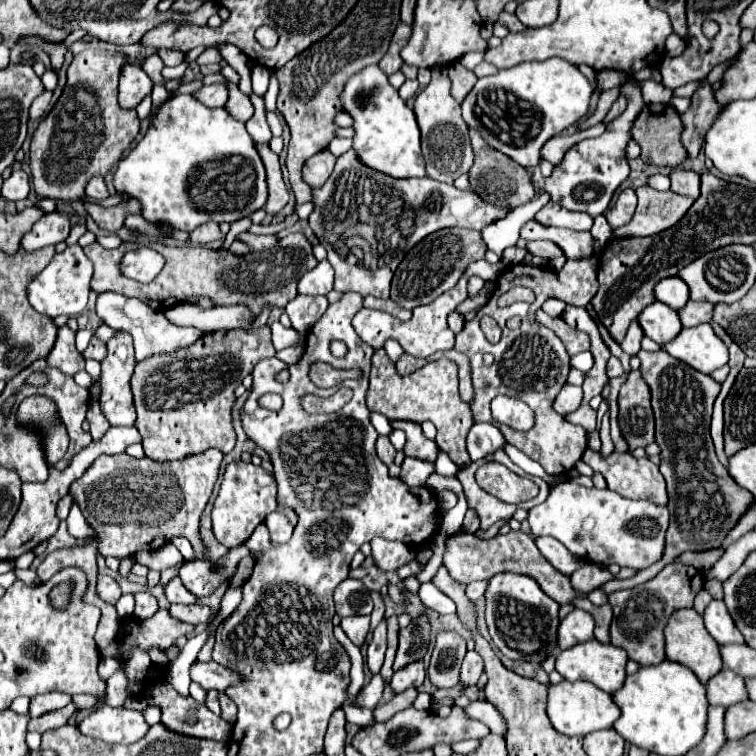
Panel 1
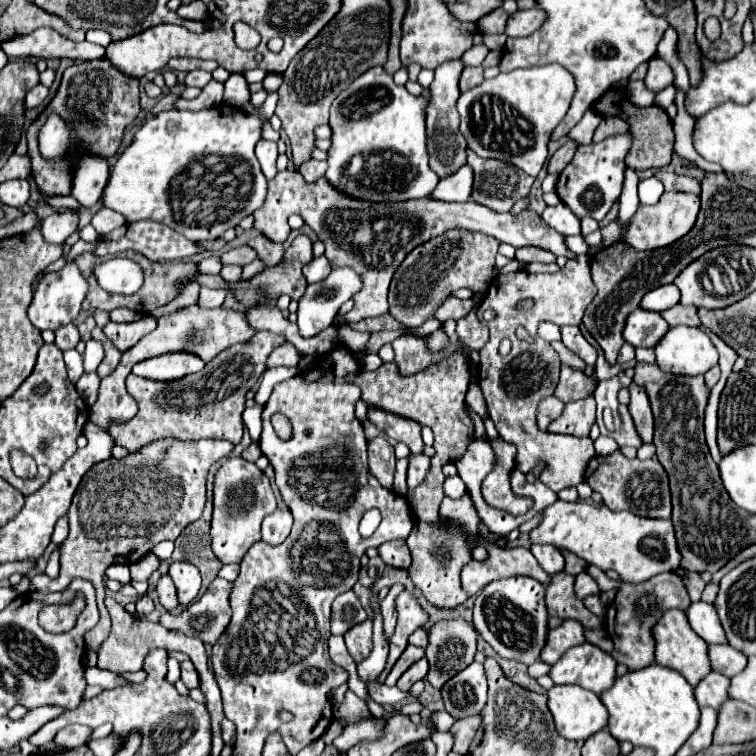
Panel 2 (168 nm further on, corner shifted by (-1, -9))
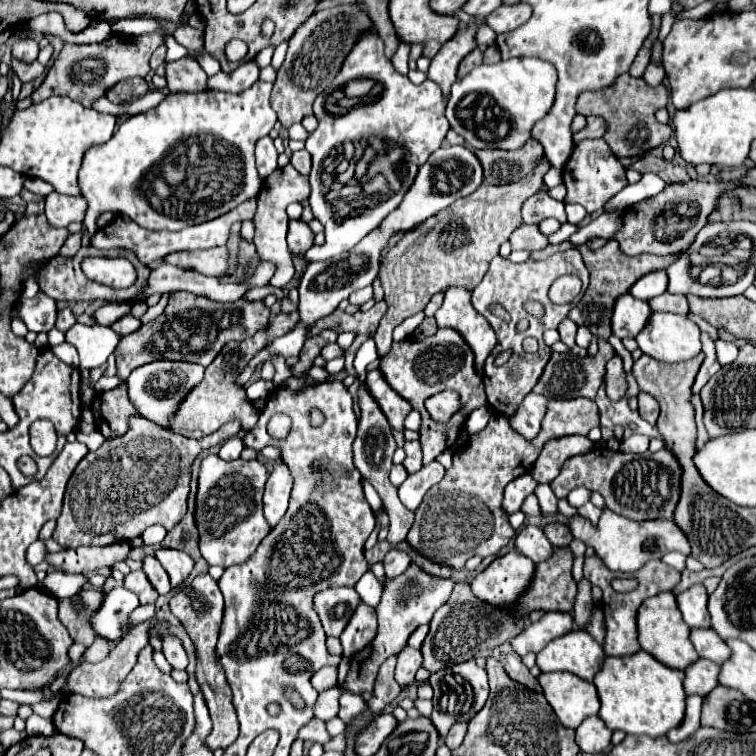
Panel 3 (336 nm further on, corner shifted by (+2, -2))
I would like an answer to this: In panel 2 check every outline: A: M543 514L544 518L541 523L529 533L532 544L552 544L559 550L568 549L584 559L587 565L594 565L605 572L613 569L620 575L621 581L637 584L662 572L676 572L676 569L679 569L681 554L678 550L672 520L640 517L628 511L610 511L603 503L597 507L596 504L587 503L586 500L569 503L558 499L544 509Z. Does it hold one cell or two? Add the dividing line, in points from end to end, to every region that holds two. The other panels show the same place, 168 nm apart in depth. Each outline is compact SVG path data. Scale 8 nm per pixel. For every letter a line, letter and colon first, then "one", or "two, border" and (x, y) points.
A: one

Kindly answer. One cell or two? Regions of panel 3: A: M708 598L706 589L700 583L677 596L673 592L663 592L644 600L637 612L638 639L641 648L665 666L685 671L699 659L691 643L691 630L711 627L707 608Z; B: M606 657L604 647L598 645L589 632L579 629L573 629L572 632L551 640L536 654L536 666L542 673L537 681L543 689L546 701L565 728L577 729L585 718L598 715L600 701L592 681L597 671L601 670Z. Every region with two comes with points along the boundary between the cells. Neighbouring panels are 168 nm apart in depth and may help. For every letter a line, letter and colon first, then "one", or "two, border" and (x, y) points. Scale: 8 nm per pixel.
A: two, border (676, 596), (677, 608), (681, 617), (692, 628)
B: two, border (542, 673), (565, 670), (591, 681)

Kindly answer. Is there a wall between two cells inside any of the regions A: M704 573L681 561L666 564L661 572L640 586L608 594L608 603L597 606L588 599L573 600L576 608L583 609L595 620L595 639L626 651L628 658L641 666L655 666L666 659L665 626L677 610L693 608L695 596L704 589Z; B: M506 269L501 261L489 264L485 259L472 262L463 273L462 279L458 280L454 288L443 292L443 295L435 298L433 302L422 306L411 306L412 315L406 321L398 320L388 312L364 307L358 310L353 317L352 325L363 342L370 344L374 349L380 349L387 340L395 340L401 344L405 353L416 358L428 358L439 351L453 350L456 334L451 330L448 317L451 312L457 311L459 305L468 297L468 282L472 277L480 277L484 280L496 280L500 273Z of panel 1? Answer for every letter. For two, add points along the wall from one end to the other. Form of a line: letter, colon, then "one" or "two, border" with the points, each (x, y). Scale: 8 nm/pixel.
A: two, border (608, 603), (612, 612), (609, 624), (610, 642)
B: one

